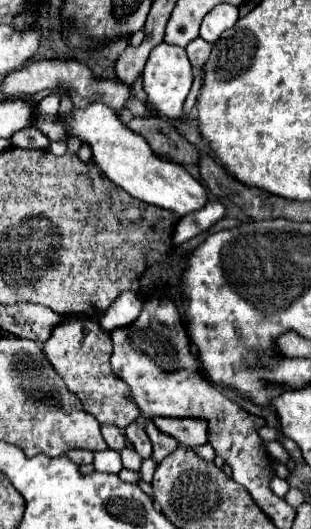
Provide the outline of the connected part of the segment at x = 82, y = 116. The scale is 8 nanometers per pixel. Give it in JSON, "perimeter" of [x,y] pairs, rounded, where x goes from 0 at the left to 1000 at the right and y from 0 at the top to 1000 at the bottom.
{"perimeter":[[[289,195],[283,202],[232,202],[219,217],[186,214],[193,236],[212,244],[219,259],[251,259],[270,274],[296,282],[296,304],[328,319],[328,327],[373,350],[386,350],[424,372],[489,384],[502,391],[553,399],[572,414],[650,395],[669,380],[662,357],[630,342],[585,312],[489,289],[463,259],[412,244],[347,198]]]}

